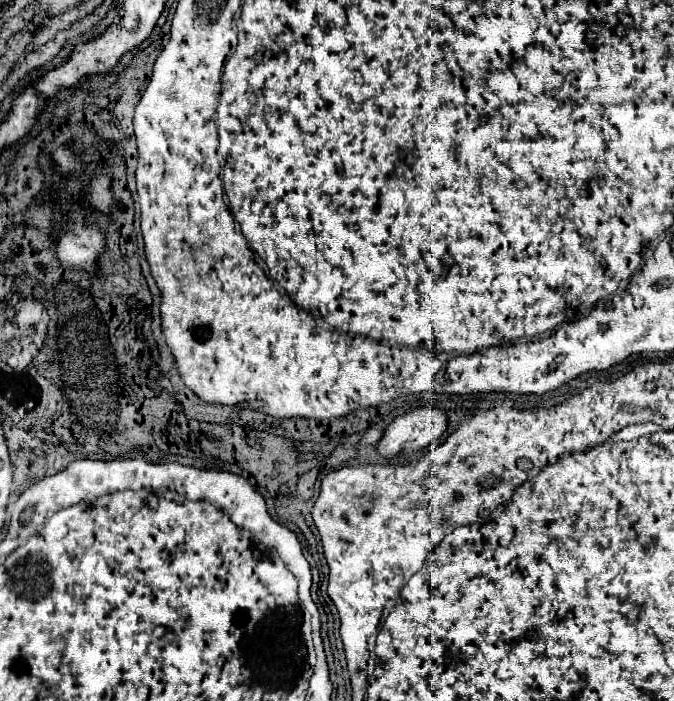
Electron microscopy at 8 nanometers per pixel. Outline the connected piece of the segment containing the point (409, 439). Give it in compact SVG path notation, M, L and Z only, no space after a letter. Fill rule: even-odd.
M420 406L394 418L378 442L378 452L386 458L400 452L416 452L434 442L448 426L448 418L440 408Z

